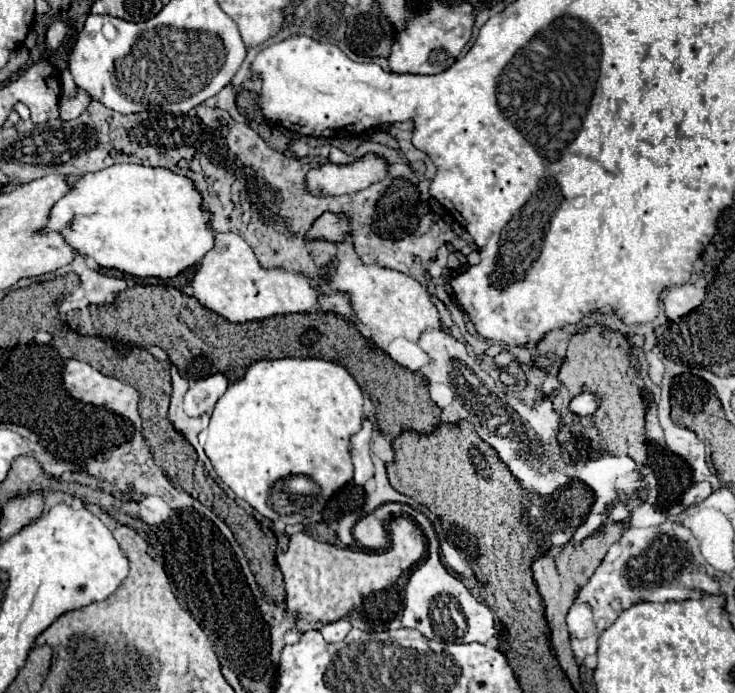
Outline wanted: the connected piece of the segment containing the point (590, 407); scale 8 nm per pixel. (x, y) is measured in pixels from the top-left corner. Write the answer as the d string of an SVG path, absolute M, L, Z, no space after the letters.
M580 394L570 402L570 410L574 410L578 416L590 416L598 408L598 402L590 394Z

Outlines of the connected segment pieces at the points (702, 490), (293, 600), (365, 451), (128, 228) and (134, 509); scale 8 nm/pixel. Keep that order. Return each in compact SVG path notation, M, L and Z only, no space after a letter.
M700 482L700 484L694 484L684 496L682 496L682 504L686 506L692 506L692 504L698 504L702 500L706 500L708 496L712 494L712 486L708 482Z
M396 518L390 522L390 546L382 550L380 554L360 552L360 550L348 550L338 548L332 544L320 544L306 532L298 532L290 536L290 546L284 554L276 556L276 562L282 570L284 582L286 582L286 610L302 620L308 622L334 622L344 618L352 608L360 606L362 598L368 594L392 586L402 572L406 572L410 566L414 566L426 552L426 536L424 532L410 520L410 518Z
M364 418L360 432L356 432L350 440L354 482L360 486L374 474L374 464L370 458L370 438L372 438L372 422L368 418Z
M114 164L106 170L84 174L72 182L72 190L52 208L46 232L62 232L76 252L94 258L104 268L116 268L138 278L174 278L212 250L212 218L214 214L202 206L202 194L192 178L174 174L168 168Z
M148 496L142 502L124 502L124 512L148 524L162 524L172 516L172 508L160 496Z

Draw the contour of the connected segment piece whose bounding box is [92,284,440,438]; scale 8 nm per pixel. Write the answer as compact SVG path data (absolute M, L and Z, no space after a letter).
M136 284L122 290L112 304L92 308L92 322L96 336L118 338L138 346L158 346L166 350L182 376L194 380L214 372L226 374L232 370L244 370L254 360L276 360L286 356L324 358L342 364L358 380L360 388L380 404L376 406L376 418L384 436L396 438L408 428L418 434L430 434L440 424L440 408L428 394L428 380L396 364L384 350L364 340L352 322L338 314L304 312L238 324L198 304L194 296L186 296L179 289Z

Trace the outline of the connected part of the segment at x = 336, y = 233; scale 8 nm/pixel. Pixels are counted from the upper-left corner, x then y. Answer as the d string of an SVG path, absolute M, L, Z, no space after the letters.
M326 212L314 222L314 228L310 228L308 236L310 238L324 238L324 240L342 240L348 232L350 232L350 228L348 228L346 218Z

